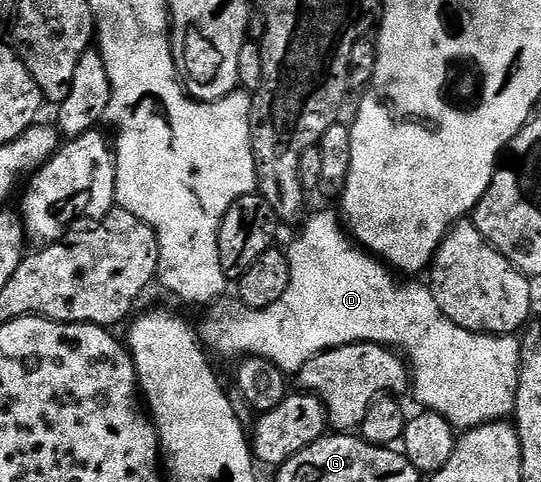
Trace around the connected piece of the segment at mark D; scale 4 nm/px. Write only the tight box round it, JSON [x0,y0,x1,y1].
[198,209,520,431]

